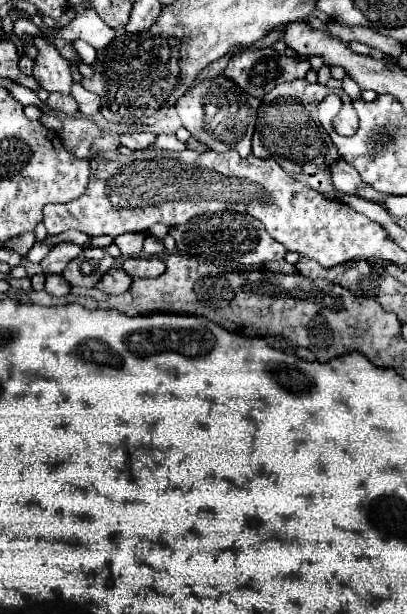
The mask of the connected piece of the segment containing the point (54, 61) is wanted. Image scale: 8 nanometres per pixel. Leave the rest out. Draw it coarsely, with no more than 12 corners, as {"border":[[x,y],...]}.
{"border":[[36,37],[32,75],[48,93],[68,95],[70,65]]}

